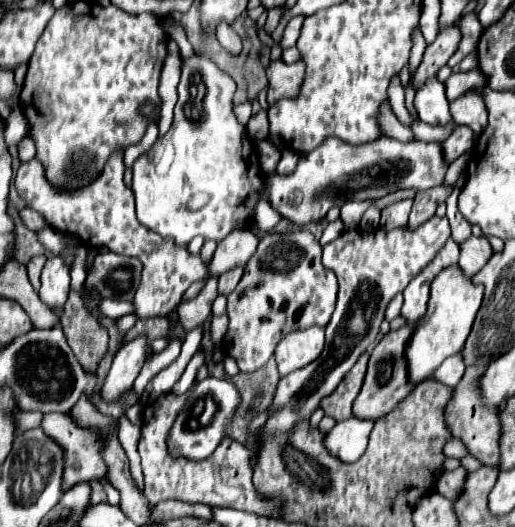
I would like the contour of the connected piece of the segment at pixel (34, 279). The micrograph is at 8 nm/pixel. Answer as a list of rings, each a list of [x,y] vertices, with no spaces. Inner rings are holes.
[[[37,255],[37,257],[33,257],[33,259],[27,263],[27,273],[29,273],[31,285],[33,285],[33,289],[35,289],[35,291],[39,291],[39,287],[41,287],[39,277],[41,277],[41,269],[43,269],[45,261],[47,261],[47,257],[45,257],[45,255]]]

